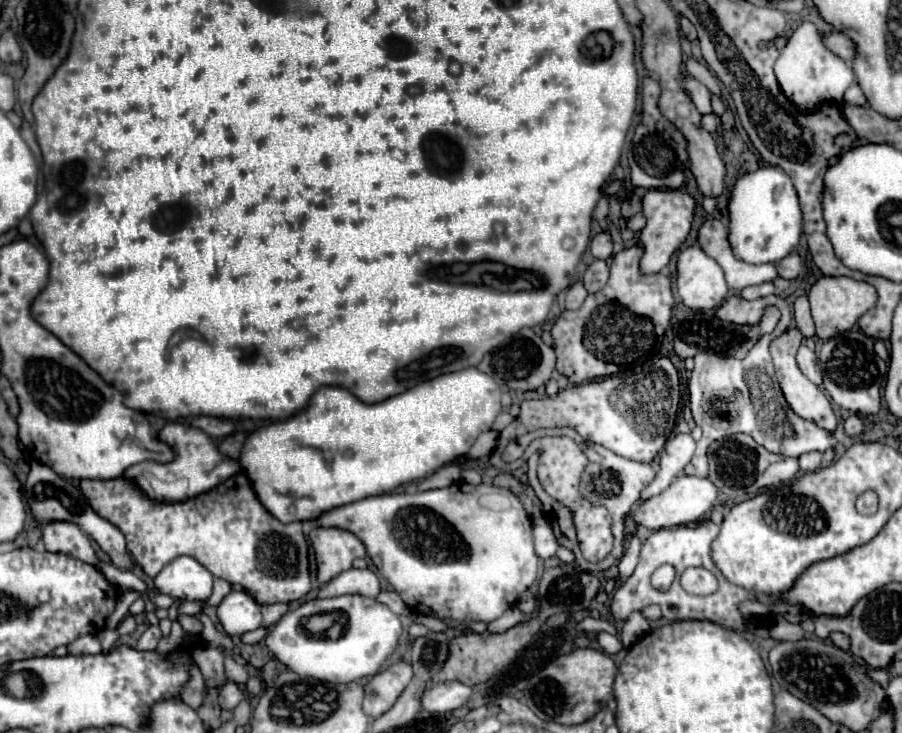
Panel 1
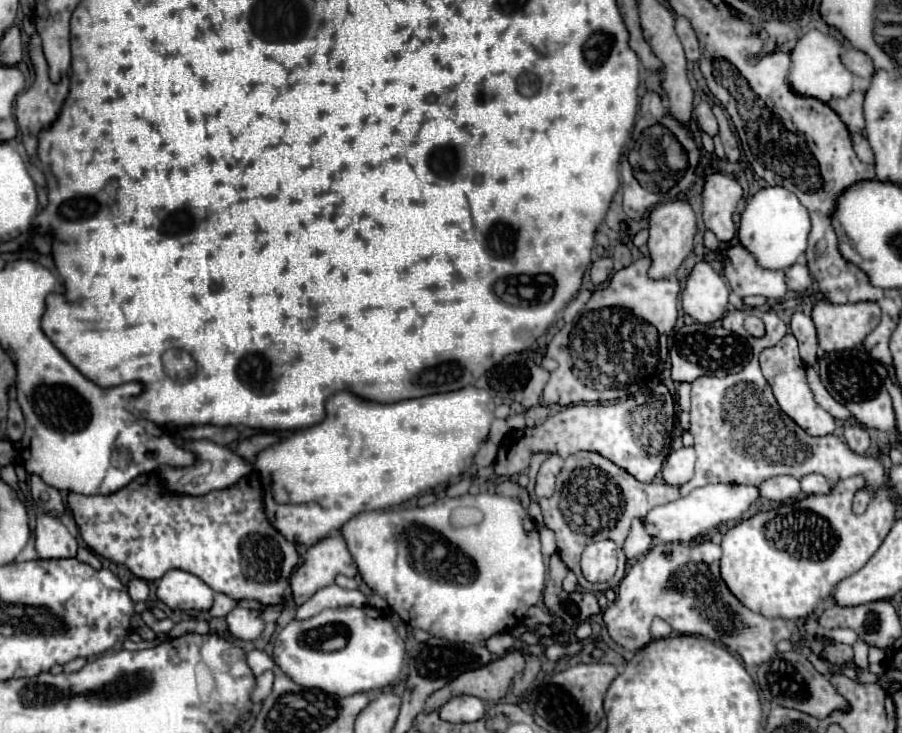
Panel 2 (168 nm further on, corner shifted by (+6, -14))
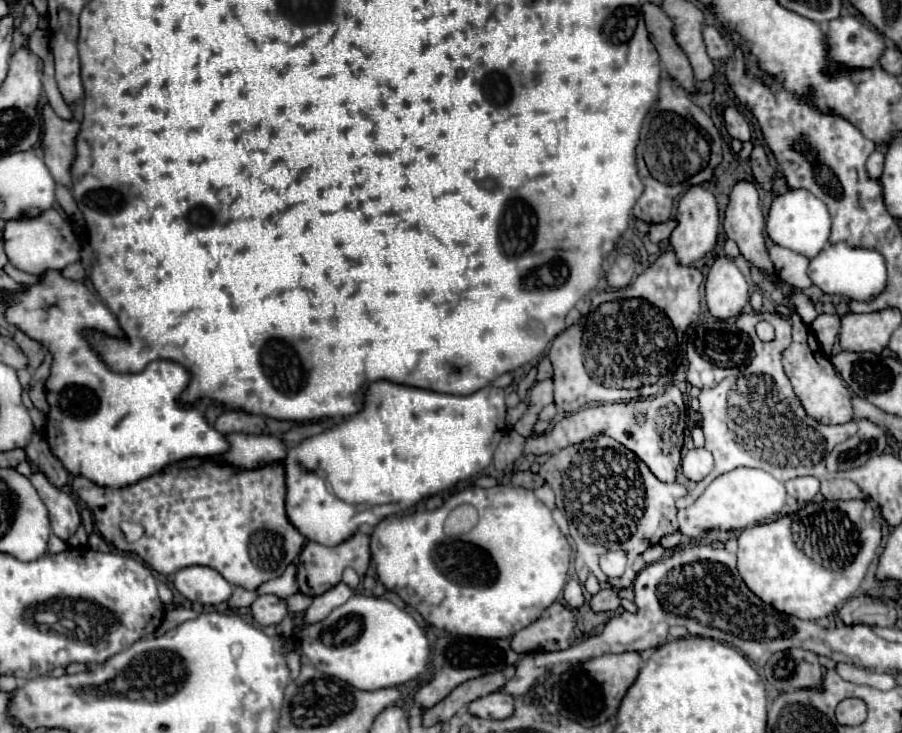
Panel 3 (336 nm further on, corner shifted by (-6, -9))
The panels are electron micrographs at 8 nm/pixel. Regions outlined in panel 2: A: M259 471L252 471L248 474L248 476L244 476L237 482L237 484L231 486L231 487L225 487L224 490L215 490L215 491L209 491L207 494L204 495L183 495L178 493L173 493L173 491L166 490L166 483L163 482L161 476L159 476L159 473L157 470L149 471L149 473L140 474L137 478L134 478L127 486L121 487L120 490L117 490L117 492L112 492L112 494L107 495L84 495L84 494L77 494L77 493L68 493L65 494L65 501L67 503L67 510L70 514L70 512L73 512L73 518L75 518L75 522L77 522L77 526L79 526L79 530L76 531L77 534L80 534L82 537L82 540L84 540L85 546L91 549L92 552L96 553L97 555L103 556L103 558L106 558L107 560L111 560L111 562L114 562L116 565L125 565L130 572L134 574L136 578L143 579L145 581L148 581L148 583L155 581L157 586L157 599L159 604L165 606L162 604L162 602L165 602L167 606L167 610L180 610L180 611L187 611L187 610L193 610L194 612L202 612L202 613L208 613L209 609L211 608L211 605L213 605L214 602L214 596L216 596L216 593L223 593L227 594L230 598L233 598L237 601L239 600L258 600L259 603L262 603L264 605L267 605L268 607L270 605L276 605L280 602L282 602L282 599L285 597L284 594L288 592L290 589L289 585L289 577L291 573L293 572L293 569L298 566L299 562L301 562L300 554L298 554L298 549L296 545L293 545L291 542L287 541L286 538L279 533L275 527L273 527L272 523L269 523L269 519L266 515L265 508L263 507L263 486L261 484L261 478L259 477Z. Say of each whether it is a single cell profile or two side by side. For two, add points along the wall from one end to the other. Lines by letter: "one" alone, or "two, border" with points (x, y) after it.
A: two, border (156, 581), (169, 569), (184, 569), (190, 573), (195, 573), (215, 593)

